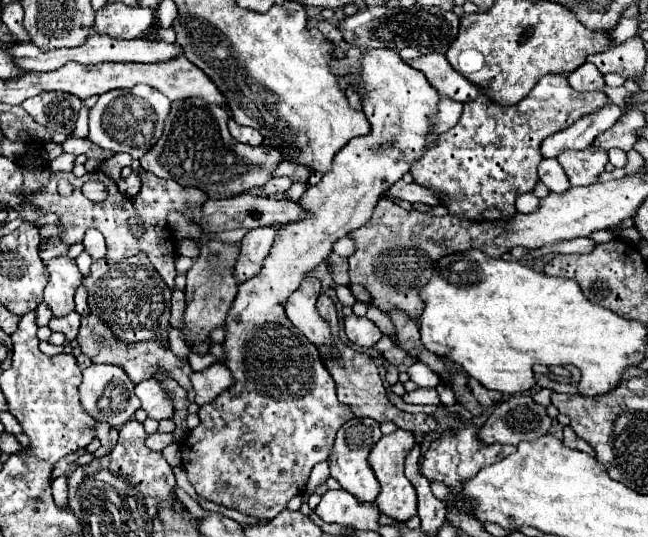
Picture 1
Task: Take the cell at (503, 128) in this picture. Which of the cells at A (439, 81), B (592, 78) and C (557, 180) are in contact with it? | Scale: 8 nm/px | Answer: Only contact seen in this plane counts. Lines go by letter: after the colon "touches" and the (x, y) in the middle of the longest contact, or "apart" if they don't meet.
A: touches (473, 100)
B: touches (580, 90)
C: touches (537, 169)

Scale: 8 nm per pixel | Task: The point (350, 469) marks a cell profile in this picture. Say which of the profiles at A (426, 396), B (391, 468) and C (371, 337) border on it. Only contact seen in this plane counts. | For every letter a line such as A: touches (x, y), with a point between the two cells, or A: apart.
A: apart
B: touches (373, 470)
C: apart

